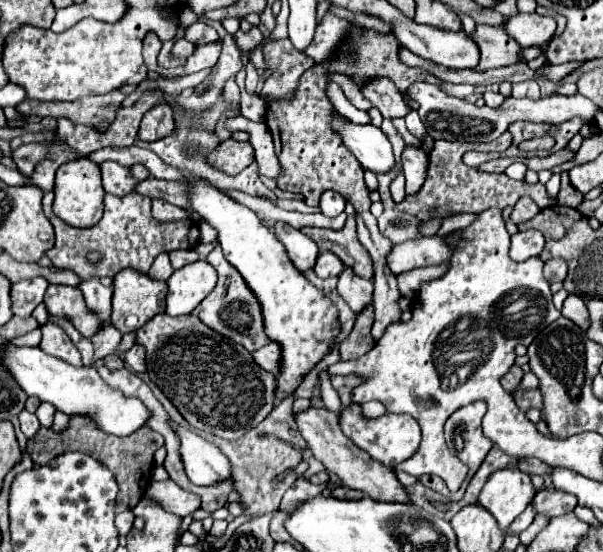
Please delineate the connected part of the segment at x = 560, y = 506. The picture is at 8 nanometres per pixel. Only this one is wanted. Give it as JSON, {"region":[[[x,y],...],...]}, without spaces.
{"region":[[[542,489],[536,493],[534,497],[534,507],[538,513],[544,513],[548,517],[556,517],[556,515],[564,515],[574,511],[574,507],[578,505],[578,499],[572,493],[560,491],[560,489]]]}

